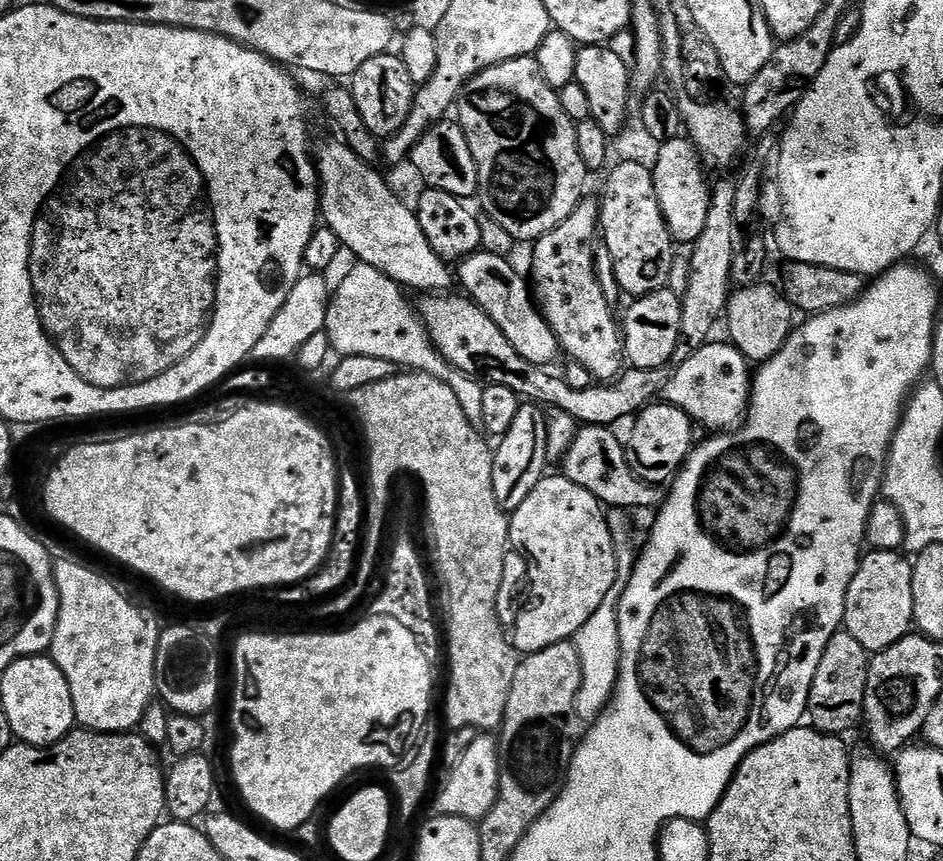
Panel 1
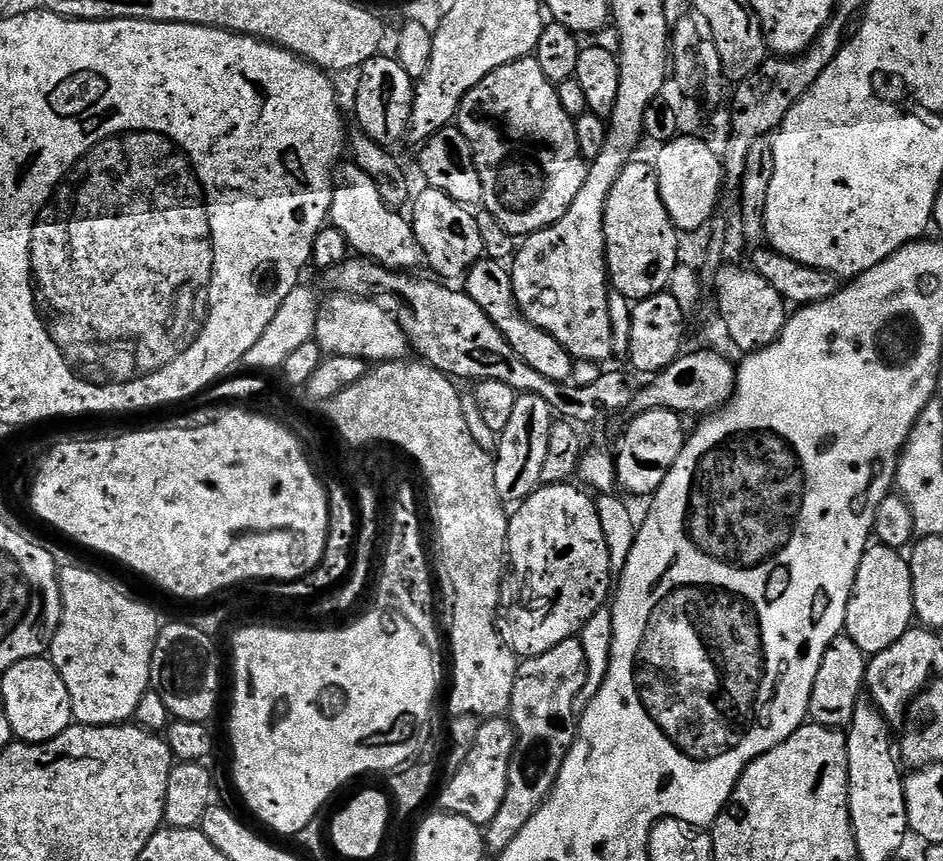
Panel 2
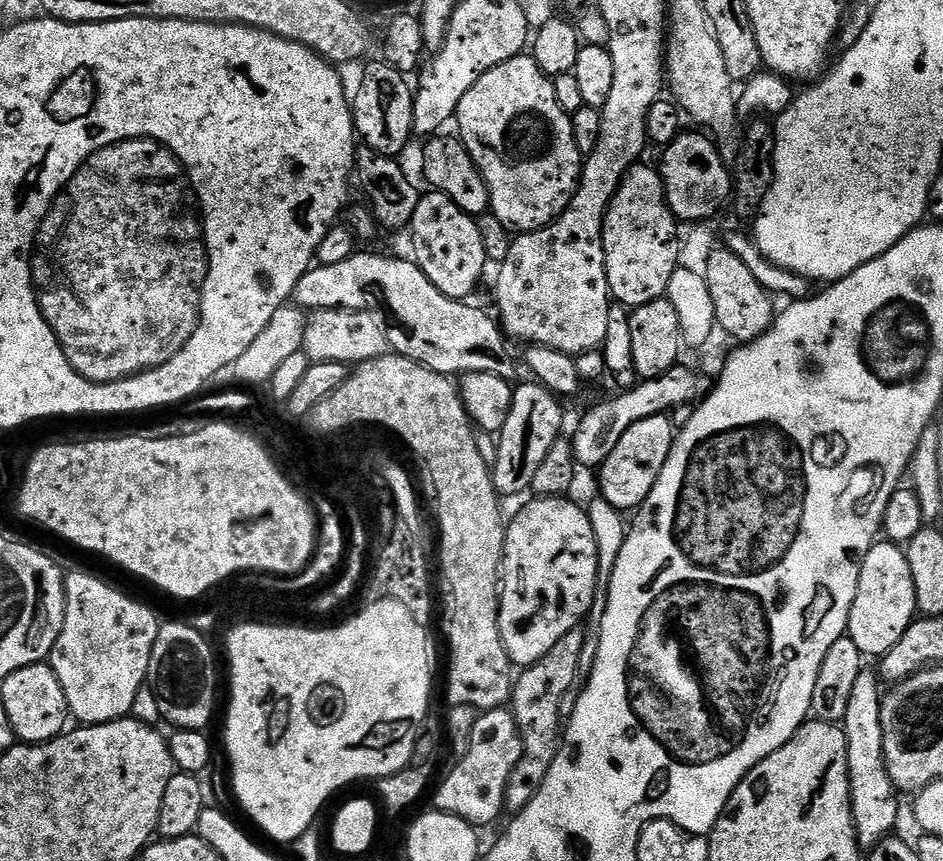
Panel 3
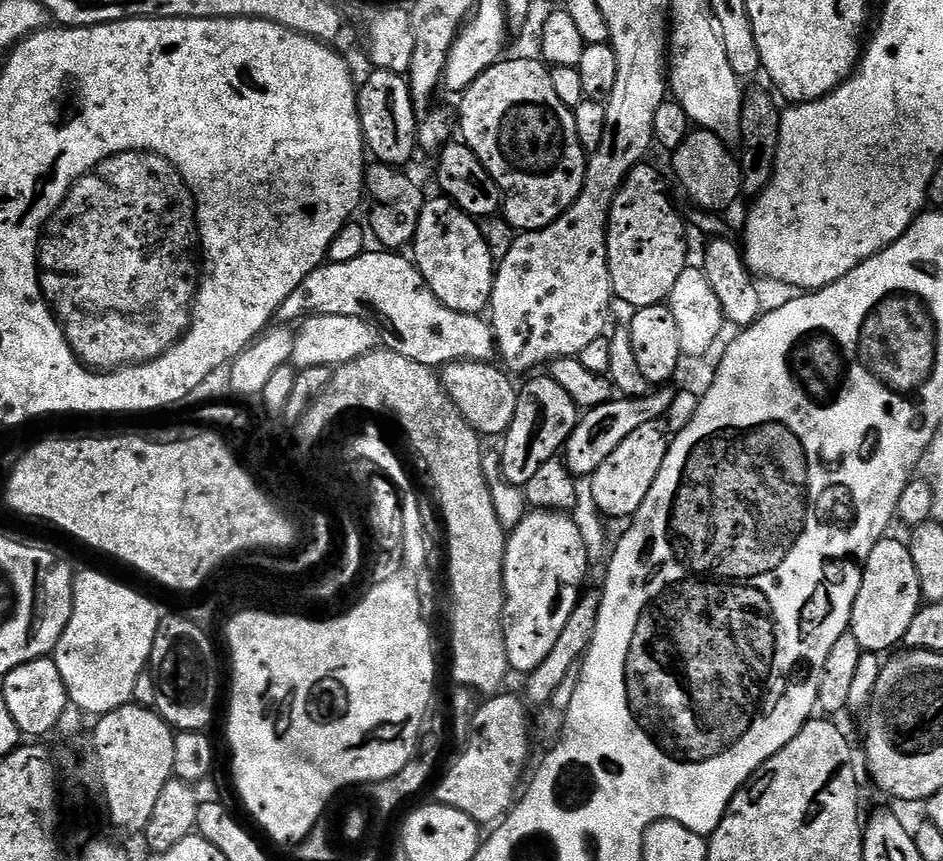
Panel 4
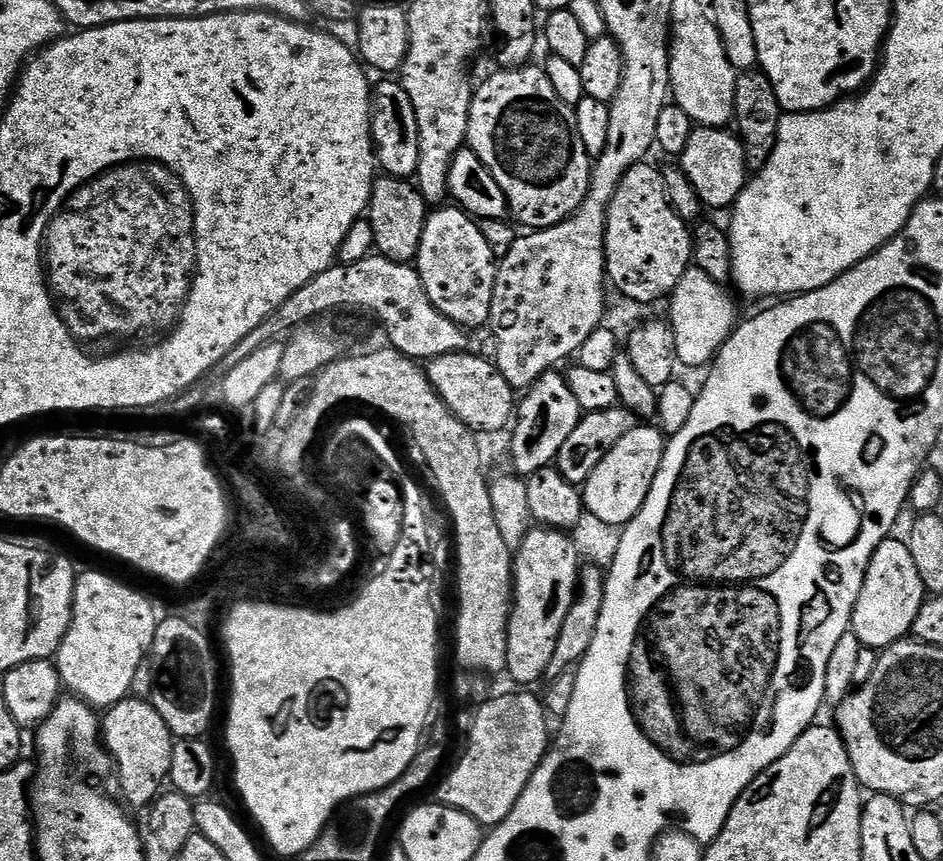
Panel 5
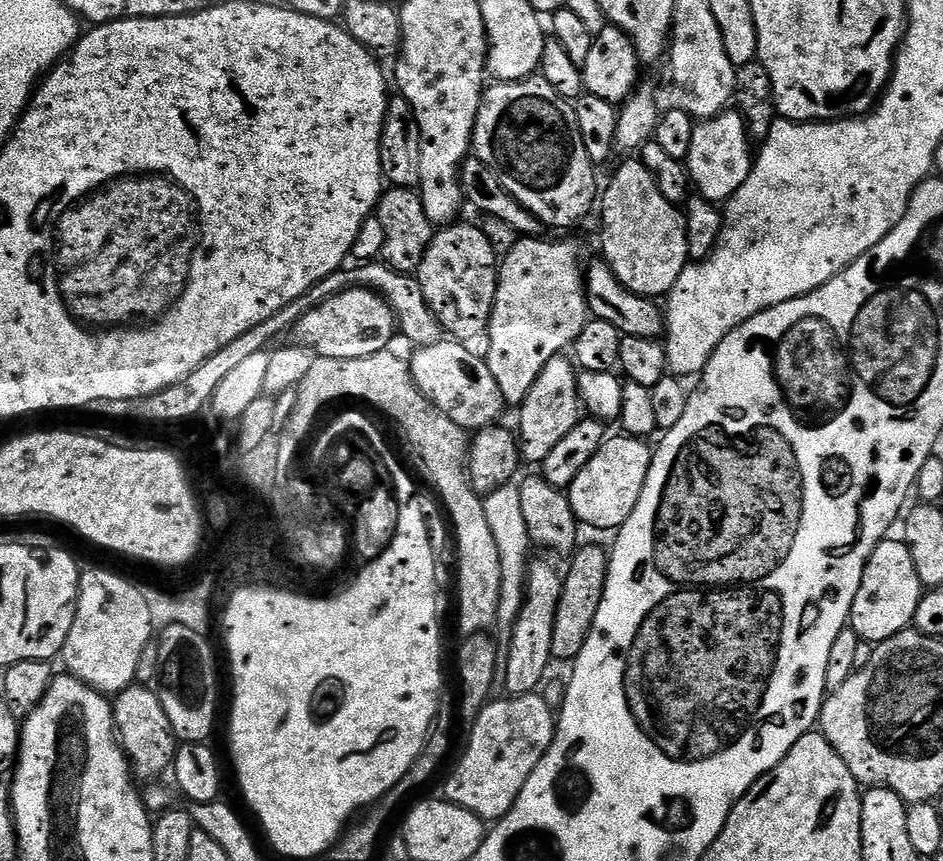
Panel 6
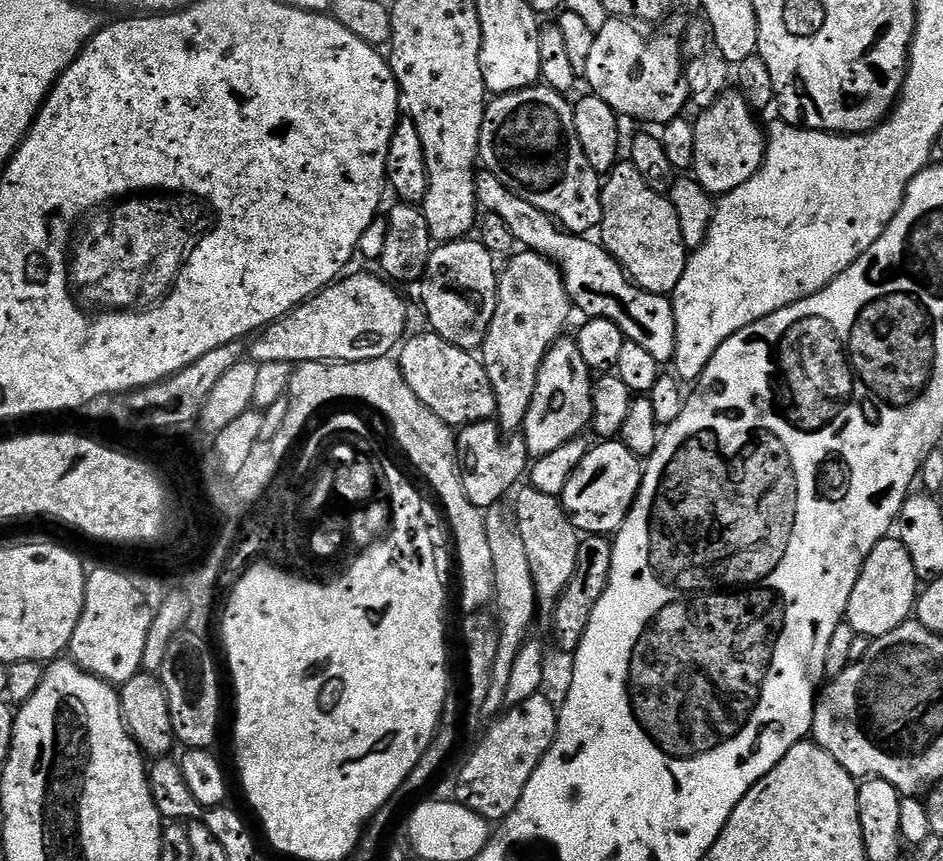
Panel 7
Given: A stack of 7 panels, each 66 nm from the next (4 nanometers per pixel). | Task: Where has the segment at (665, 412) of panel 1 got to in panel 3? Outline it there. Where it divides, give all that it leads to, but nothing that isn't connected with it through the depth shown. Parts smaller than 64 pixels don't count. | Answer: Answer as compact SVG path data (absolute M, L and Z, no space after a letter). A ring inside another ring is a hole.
M662 415L642 418L642 422L634 422L634 426L630 426L630 430L626 430L626 434L622 434L622 438L618 438L618 446L614 446L614 450L610 450L610 458L606 458L606 462L601 464L598 469L598 475L600 475L598 492L610 506L619 510L639 509L650 494L650 490L654 490L654 482L658 482L658 474L662 474L662 466L666 466L666 458L670 458L672 443L676 440L676 432L668 419L667 415Z

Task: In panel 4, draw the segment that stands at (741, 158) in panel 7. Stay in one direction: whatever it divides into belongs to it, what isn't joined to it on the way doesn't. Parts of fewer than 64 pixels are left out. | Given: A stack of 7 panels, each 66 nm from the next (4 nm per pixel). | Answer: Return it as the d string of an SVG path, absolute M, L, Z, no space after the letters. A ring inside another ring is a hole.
M703 130L689 131L688 137L672 153L672 168L676 171L676 180L684 187L684 192L689 196L691 203L697 208L707 208L708 211L719 213L720 208L728 208L736 199L741 199L740 191L740 166L737 157L721 142L719 137L712 132Z

